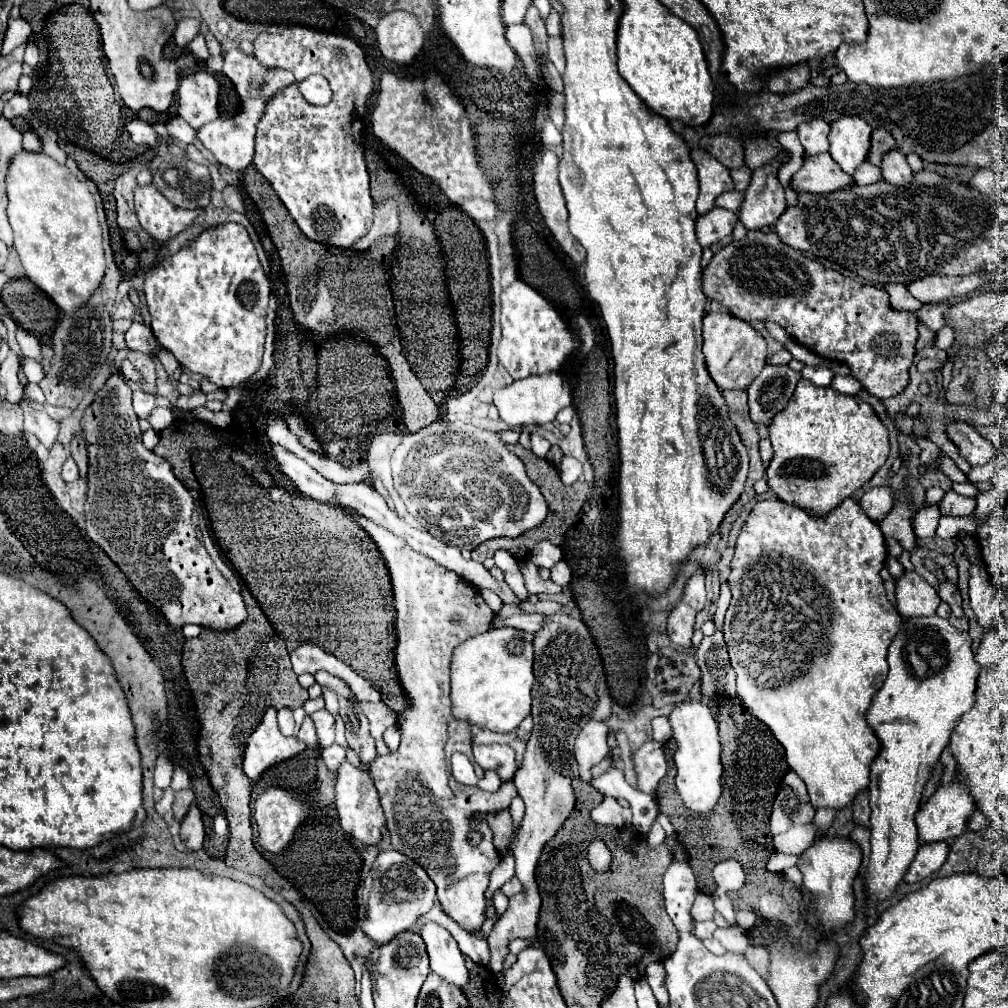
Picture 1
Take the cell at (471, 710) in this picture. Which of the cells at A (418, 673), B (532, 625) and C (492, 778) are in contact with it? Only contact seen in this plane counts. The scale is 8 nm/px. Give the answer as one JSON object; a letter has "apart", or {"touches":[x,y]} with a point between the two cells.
{"A":{"touches":[450,675]},"B":{"touches":[514,627]},"C":"apart"}

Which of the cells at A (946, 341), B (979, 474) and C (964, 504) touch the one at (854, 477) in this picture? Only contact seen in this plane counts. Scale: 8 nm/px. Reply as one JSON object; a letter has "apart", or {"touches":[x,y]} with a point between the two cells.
{"A":"apart","B":"apart","C":"apart"}

